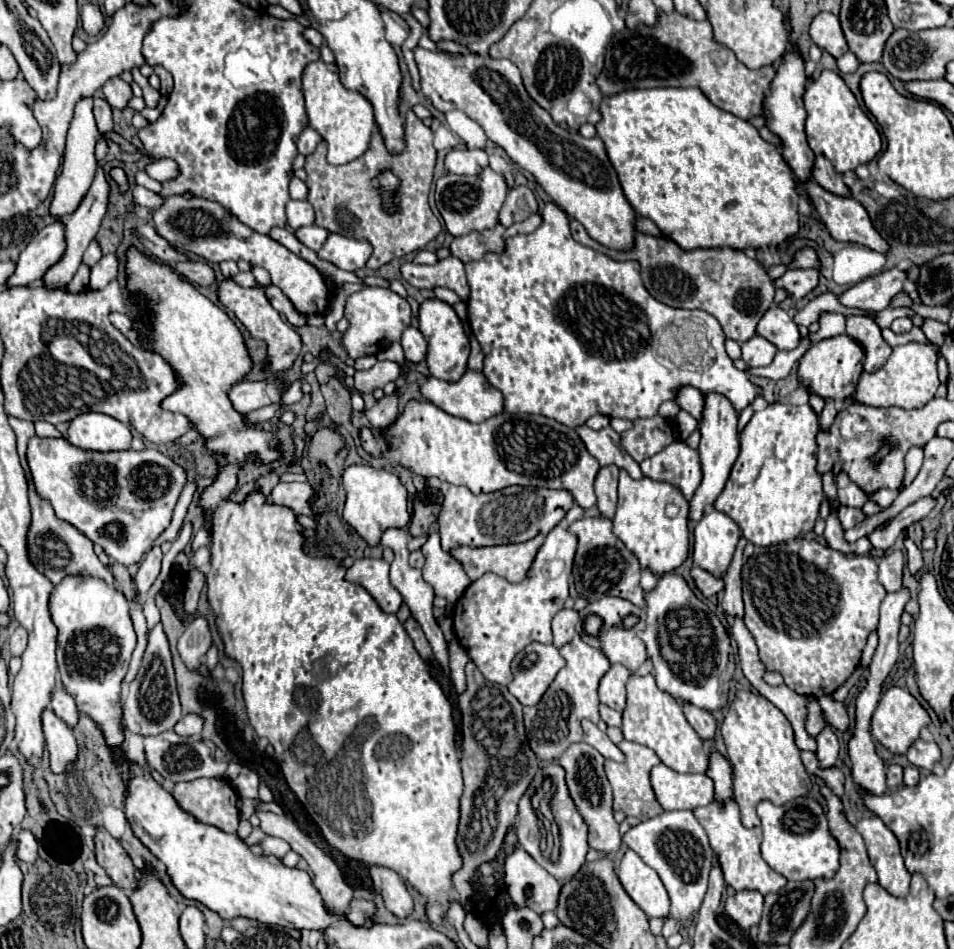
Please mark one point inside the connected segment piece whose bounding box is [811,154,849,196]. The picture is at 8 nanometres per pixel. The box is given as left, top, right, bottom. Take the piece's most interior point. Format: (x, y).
(823, 173)

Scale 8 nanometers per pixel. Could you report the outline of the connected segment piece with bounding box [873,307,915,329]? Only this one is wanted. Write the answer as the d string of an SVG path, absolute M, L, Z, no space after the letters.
M898 307L898 308L886 308L883 311L879 311L875 313L873 320L877 323L877 325L883 329L890 327L891 323L894 319L900 317L911 318L915 315L915 312L908 307Z

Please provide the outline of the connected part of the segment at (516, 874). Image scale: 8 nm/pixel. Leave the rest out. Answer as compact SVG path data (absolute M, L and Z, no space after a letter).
M521 846L505 858L505 884L517 906L529 906L537 914L555 910L561 882L539 866Z

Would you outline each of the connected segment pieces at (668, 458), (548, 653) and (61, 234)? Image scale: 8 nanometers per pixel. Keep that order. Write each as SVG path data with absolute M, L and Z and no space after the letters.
M673 442L659 454L643 460L641 470L653 480L665 480L681 488L683 496L691 500L695 488L701 482L701 464L697 450L689 448L685 442Z
M533 642L513 658L513 680L509 682L507 690L523 706L535 706L563 664L565 660L553 644Z
M55 220L53 224L45 226L21 252L17 270L7 284L25 286L37 278L43 278L43 274L63 258L65 248L65 224L61 220Z

